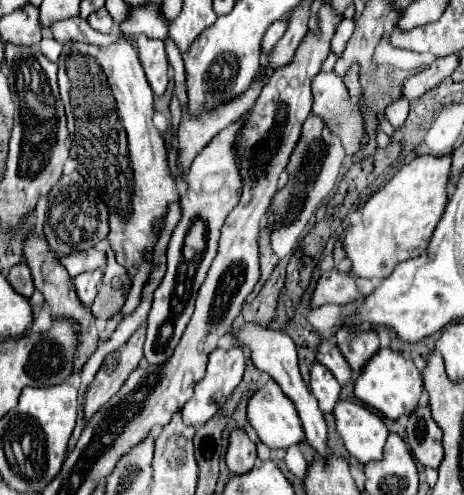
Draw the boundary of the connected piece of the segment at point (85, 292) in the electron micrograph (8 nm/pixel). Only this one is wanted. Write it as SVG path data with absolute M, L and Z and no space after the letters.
M94 270L94 272L84 272L80 276L74 278L74 288L78 294L78 300L82 306L90 306L96 298L98 286L102 280L102 270Z

